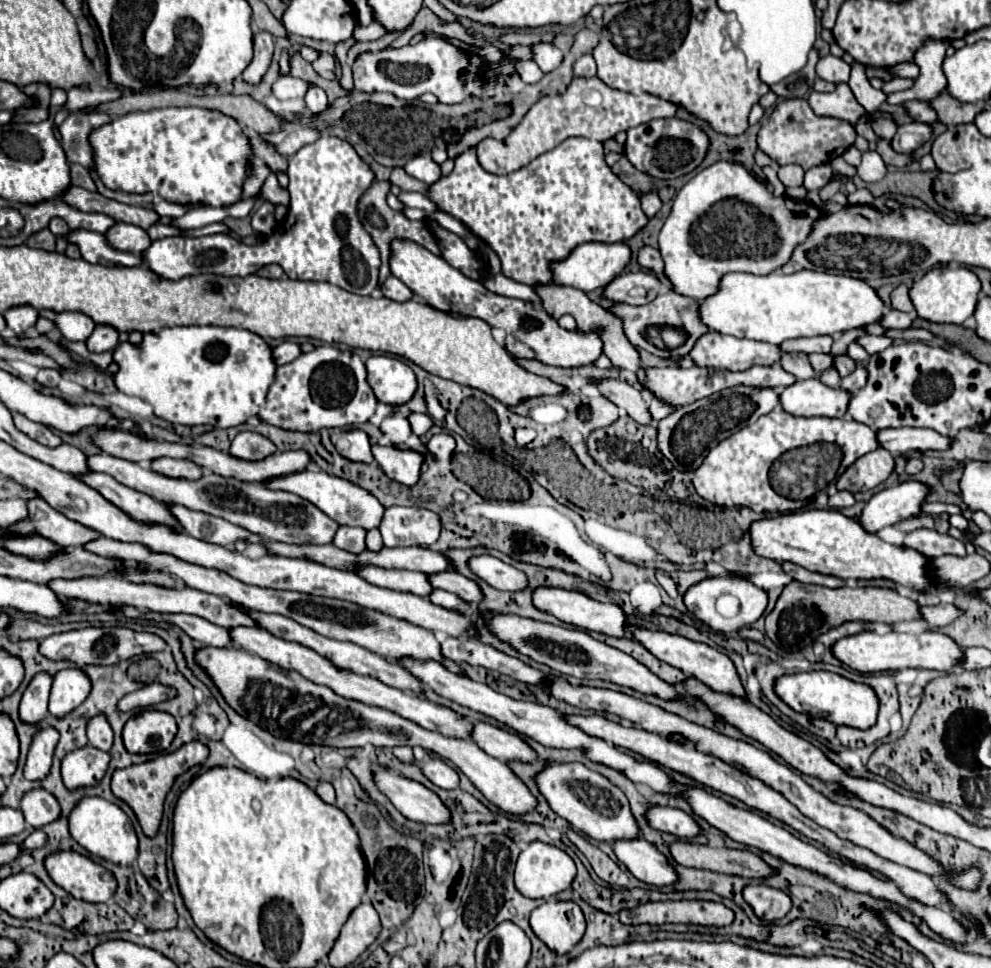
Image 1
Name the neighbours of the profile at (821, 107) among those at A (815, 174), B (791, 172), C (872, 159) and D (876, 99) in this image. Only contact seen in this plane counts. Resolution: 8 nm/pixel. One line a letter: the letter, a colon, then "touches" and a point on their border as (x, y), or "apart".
A: apart
B: apart
C: apart
D: touches (857, 100)

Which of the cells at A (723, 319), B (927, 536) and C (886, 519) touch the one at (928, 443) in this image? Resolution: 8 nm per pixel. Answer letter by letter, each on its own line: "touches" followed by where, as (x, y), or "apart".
A: apart
B: apart
C: apart

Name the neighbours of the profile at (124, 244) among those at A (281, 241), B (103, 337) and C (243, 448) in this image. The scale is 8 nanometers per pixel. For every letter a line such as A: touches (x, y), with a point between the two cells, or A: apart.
A: touches (147, 248)
B: apart
C: apart

